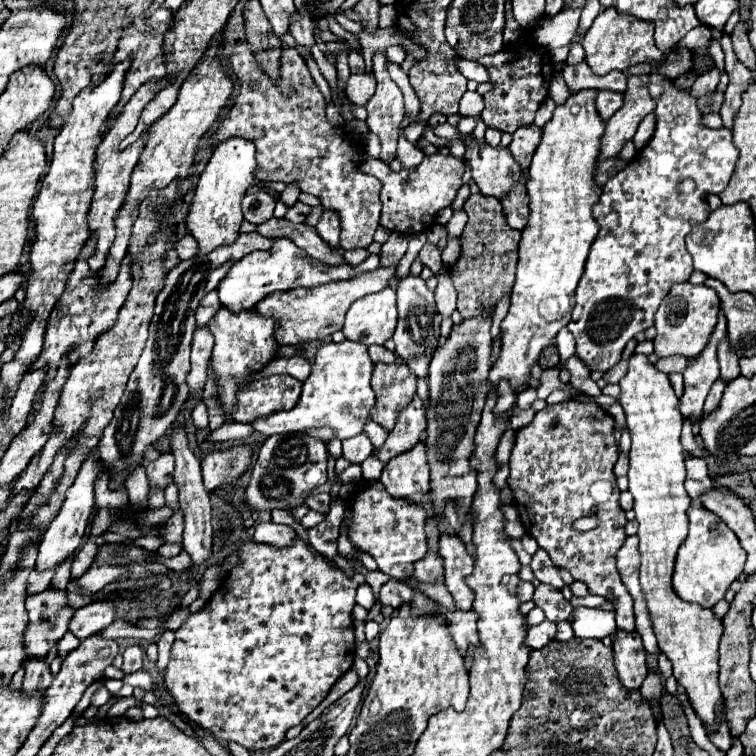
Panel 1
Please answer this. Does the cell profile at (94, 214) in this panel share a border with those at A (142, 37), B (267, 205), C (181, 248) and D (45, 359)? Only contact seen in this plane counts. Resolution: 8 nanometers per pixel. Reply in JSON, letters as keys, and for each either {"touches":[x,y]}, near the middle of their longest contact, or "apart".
{"A":{"touches":[134,93]},"B":"apart","C":"apart","D":{"touches":[91,255]}}

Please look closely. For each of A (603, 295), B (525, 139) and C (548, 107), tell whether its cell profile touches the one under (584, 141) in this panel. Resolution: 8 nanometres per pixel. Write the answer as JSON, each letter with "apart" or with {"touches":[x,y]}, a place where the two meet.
{"A":{"touches":[587,255]},"B":{"touches":[535,150]},"C":{"touches":[551,116]}}

